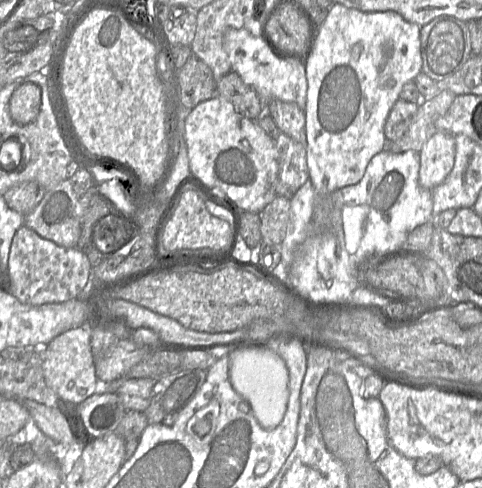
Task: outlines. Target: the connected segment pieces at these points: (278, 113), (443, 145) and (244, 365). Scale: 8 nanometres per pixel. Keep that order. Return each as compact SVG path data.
M274 100L266 103L266 112L272 116L281 132L302 143L306 148L306 118L304 110L294 102Z
M436 131L424 144L420 155L420 184L430 190L443 183L455 162L456 137Z
M238 347L228 354L229 378L235 391L250 405L259 424L274 429L284 418L289 399L289 372L284 360L270 348Z

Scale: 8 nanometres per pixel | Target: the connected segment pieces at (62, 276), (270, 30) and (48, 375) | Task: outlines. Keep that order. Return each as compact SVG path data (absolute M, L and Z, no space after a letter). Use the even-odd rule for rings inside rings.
M21 226L15 233L8 259L10 292L27 305L61 303L78 298L91 274L92 265L77 247L64 247Z
M291 4L280 6L270 15L266 31L279 48L301 56L307 54L313 37L310 23Z
M88 325L58 335L41 350L41 367L45 382L60 401L71 402L77 406L100 389Z

